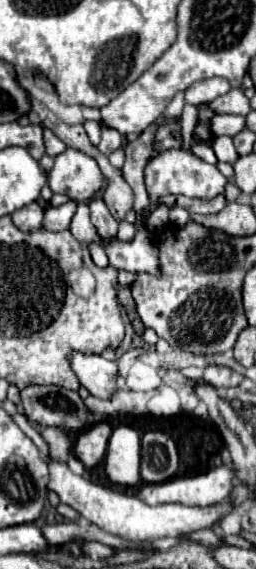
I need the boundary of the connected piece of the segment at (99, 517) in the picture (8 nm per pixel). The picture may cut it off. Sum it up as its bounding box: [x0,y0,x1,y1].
[47,459,233,543]

